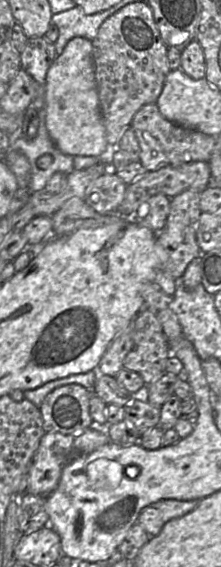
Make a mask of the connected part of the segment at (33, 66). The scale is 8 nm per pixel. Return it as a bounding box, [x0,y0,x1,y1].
[20,37,57,87]

